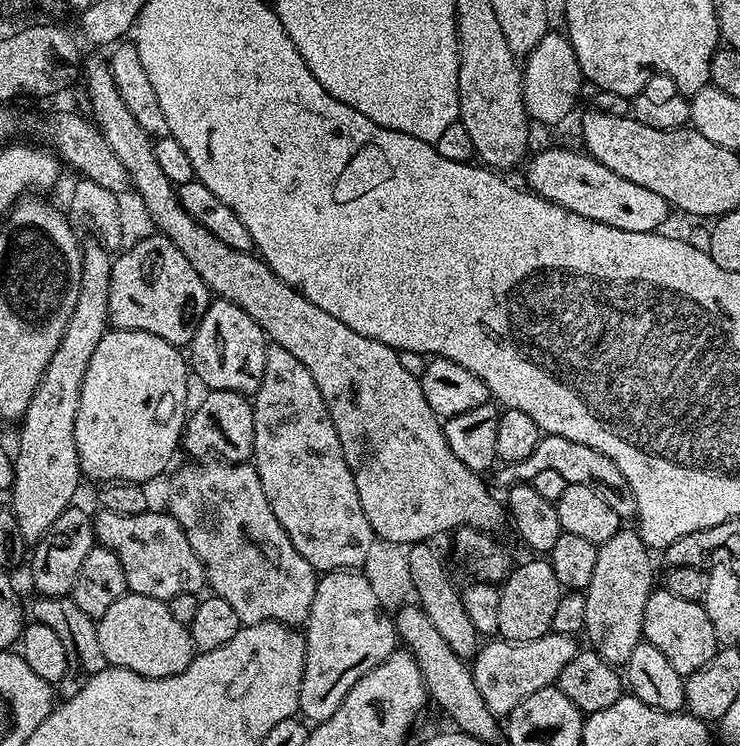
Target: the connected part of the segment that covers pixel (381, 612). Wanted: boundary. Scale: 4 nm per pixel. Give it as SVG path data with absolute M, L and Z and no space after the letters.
M360 570L323 573L316 581L314 602L306 621L304 673L300 679L300 712L308 722L330 718L346 698L350 686L397 651L395 623L380 604Z

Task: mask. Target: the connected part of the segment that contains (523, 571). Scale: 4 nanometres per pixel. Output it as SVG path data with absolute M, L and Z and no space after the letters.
M532 558L525 564L509 571L499 585L498 598L498 633L503 639L514 642L530 642L534 638L542 638L552 631L554 610L558 610L558 602L562 589L558 578L554 578L551 563L544 558Z

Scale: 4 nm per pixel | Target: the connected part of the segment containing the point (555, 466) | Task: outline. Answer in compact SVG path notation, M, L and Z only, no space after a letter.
M541 435L538 446L534 446L532 453L527 458L522 458L522 462L497 467L496 480L501 484L501 489L507 490L514 484L531 482L542 470L555 470L558 474L562 474L562 478L566 478L568 484L590 486L590 490L594 490L594 494L598 494L598 498L605 500L622 518L637 515L636 499L626 478L622 478L622 470L618 470L618 466L614 466L614 462L606 458L606 454L590 450L590 446L570 442L570 438Z

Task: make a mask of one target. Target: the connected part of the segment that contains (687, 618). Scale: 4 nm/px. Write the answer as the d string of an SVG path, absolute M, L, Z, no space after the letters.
M663 586L657 587L646 598L642 626L643 639L658 646L658 650L662 650L664 657L669 660L670 666L674 666L674 670L678 670L682 677L705 668L718 650L714 626L710 626L710 618L706 618L703 603L699 600L674 598L674 594L670 594L670 590Z

